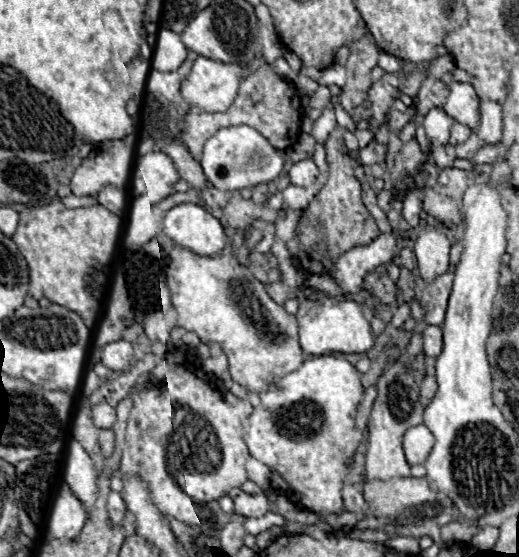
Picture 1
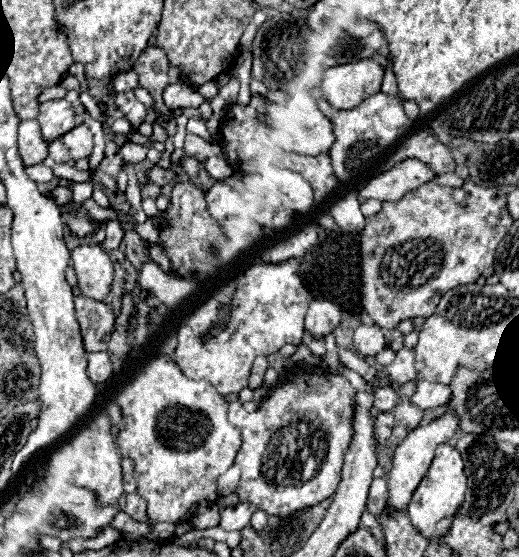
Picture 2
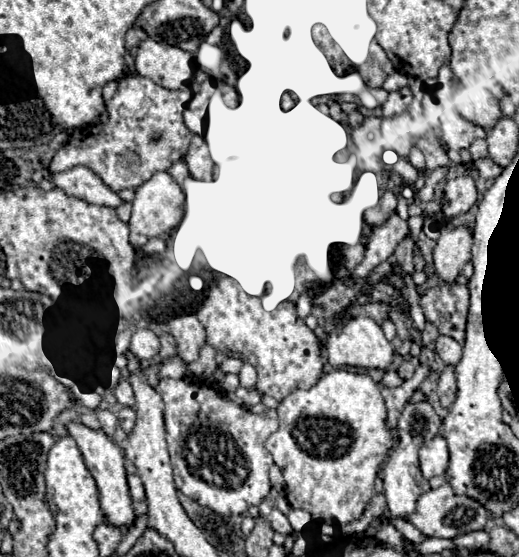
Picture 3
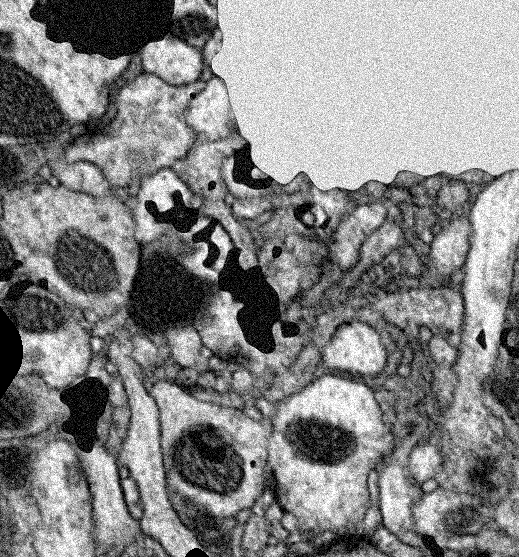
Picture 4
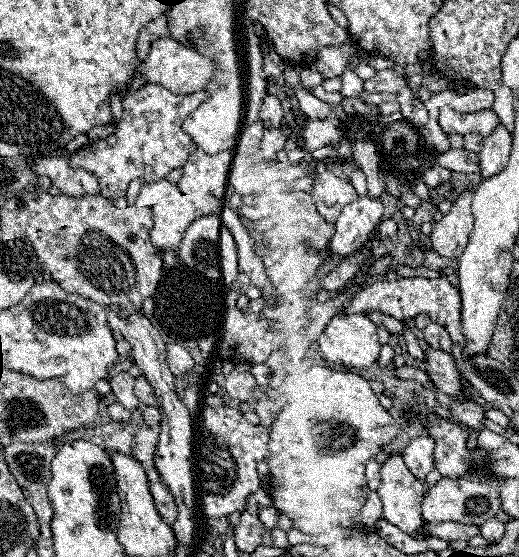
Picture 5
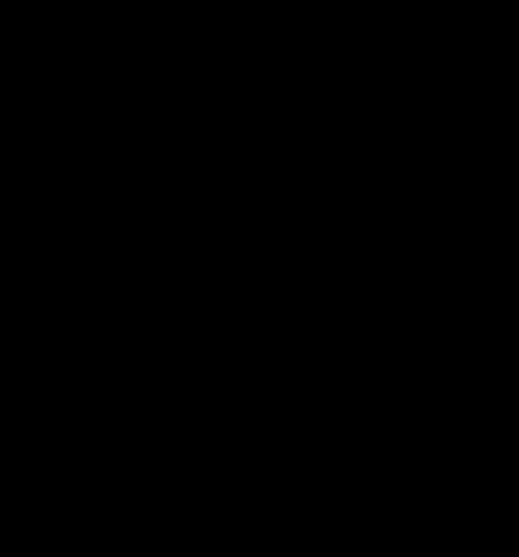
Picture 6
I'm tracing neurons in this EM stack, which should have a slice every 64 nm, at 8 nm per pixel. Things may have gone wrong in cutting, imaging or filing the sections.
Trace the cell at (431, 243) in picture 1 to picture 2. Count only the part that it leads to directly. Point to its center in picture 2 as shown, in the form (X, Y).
(93, 269)

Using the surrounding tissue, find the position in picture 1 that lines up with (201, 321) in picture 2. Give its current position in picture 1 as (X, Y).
(276, 319)

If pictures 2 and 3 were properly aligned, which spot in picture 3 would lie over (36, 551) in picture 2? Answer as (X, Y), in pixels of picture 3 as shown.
(472, 552)

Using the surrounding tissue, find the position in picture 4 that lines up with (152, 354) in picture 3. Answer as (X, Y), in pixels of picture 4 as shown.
(145, 358)

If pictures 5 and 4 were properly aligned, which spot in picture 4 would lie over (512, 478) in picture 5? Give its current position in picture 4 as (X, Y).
(506, 487)

